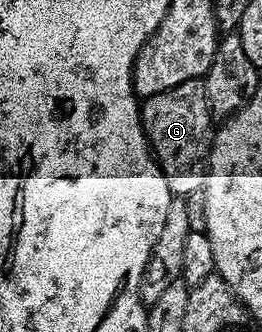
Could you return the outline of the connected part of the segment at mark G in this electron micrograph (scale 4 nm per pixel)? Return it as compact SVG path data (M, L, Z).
M201 80L183 82L171 90L163 90L163 94L151 94L140 101L141 125L145 136L149 139L149 147L153 153L163 178L167 178L167 186L174 197L184 198L193 192L204 189L207 175L207 161L209 150L213 146L215 135L215 117L209 106L209 99L205 93L205 86Z

